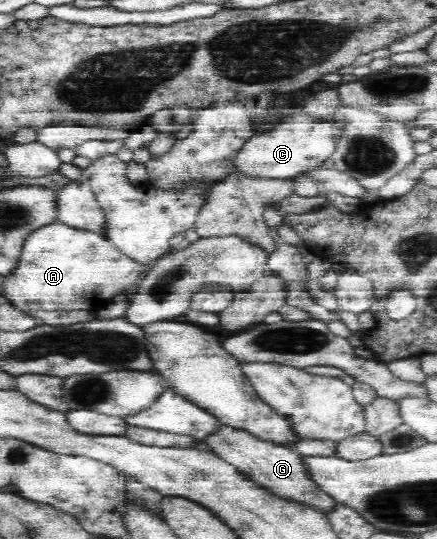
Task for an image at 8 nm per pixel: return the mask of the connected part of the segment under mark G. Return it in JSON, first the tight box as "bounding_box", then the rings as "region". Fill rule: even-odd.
{"bounding_box":[201,424,334,510],"region":[[[217,424],[213,432],[207,432],[201,441],[205,448],[217,453],[221,458],[234,464],[241,472],[247,473],[253,480],[267,485],[280,496],[292,497],[293,500],[304,501],[305,504],[316,505],[317,508],[329,510],[334,498],[313,480],[308,469],[308,459],[292,446],[275,440],[265,440],[255,436],[245,428],[235,428],[233,425]]]}

